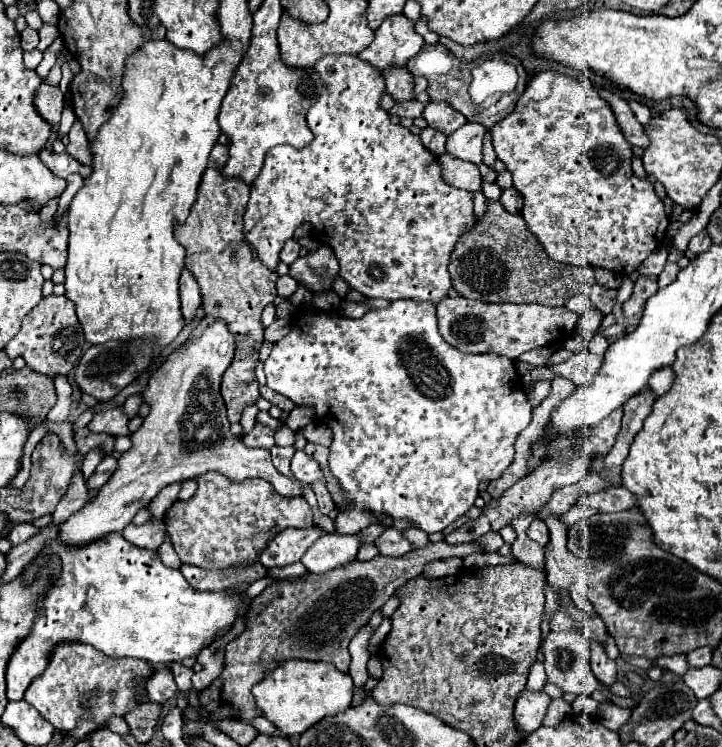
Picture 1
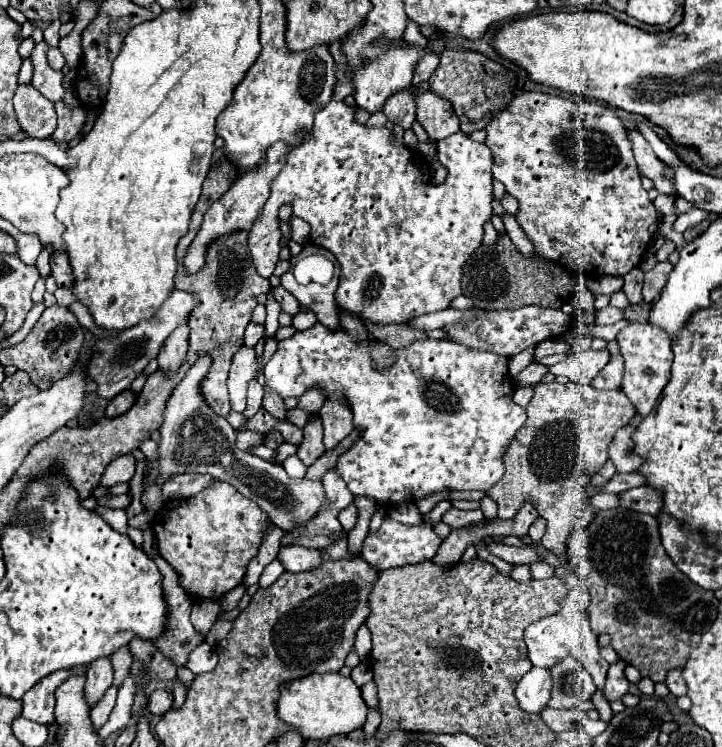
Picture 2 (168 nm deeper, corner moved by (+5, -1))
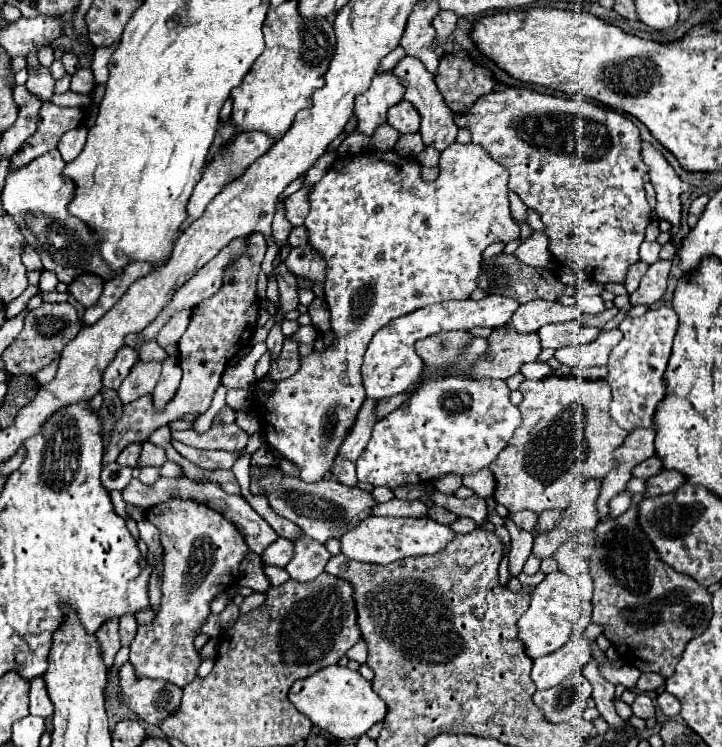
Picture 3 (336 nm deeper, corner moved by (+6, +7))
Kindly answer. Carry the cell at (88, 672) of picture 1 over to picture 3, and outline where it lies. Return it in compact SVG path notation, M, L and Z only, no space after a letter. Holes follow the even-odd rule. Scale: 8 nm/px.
M34 677L30 681L30 713L48 719L54 713L54 705L48 697L46 685L42 683L40 677Z

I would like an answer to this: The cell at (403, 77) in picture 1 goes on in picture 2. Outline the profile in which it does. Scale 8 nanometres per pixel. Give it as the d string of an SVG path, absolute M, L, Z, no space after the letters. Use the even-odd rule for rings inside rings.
M401 89L389 95L385 101L383 113L387 115L389 121L399 123L403 129L409 129L411 123L415 121L415 97L411 89Z

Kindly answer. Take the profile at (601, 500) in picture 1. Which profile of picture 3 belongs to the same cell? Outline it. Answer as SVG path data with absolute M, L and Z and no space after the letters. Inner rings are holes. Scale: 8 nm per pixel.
M662 469L658 475L648 479L648 487L644 497L656 497L656 495L664 495L664 493L672 493L676 491L682 483L686 481L686 477L674 469Z

